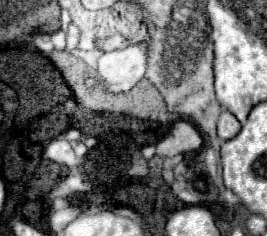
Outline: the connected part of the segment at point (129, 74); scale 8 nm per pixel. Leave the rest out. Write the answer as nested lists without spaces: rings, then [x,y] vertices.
[[[134,43],[118,51],[104,53],[98,63],[98,77],[110,93],[130,91],[146,73],[150,43]]]

